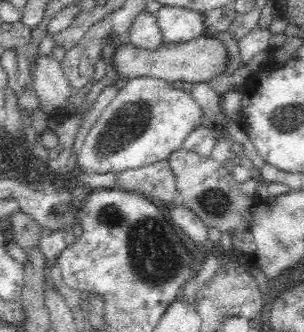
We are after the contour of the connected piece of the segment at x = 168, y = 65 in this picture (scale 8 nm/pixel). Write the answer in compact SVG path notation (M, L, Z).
M199 36L189 40L188 42L166 43L162 42L160 46L148 50L140 48L134 44L123 43L116 46L112 53L110 64L114 66L120 78L136 78L139 76L156 77L175 85L183 84L184 82L208 82L210 78L224 73L226 66L226 47L220 39L212 36Z

